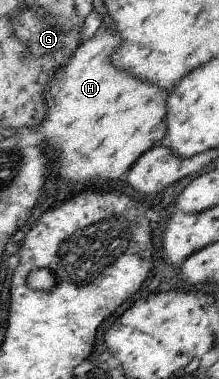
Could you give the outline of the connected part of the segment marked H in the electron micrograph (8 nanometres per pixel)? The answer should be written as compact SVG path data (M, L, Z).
M113 26L105 28L81 43L44 86L46 114L34 129L51 139L44 148L51 164L58 164L61 180L83 183L81 190L95 181L115 181L125 175L142 153L163 142L166 132L169 91L116 68L110 58L120 44Z

